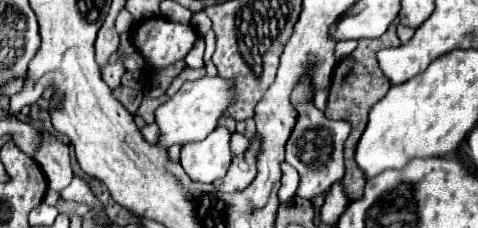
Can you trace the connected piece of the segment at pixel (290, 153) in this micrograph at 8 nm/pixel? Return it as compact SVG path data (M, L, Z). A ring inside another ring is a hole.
M306 73L304 77L300 77L298 85L294 87L292 95L290 95L290 103L296 109L296 123L292 127L292 133L286 141L286 163L290 163L292 167L296 167L296 171L300 173L300 185L296 195L312 199L316 195L326 193L326 189L340 181L344 177L344 157L342 157L342 145L350 133L350 123L348 121L334 121L328 119L316 105L312 99L312 83L310 83L310 75Z

